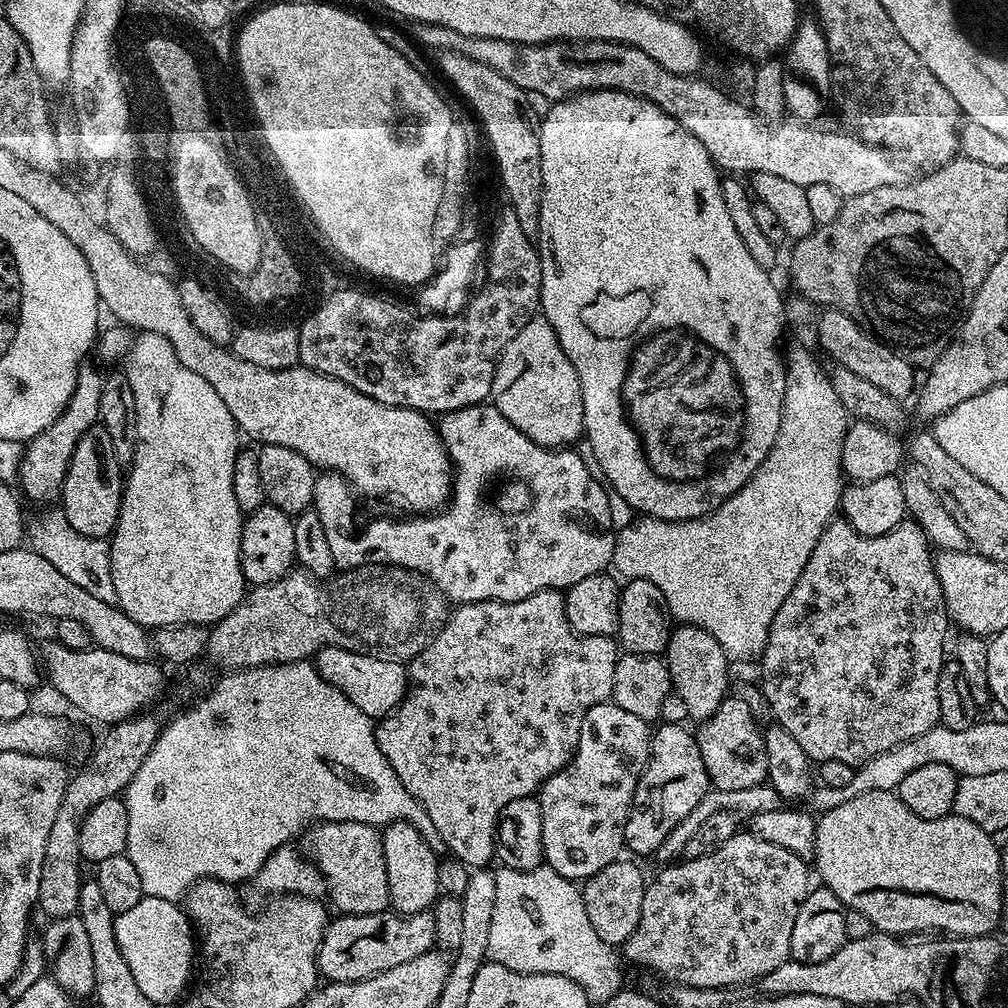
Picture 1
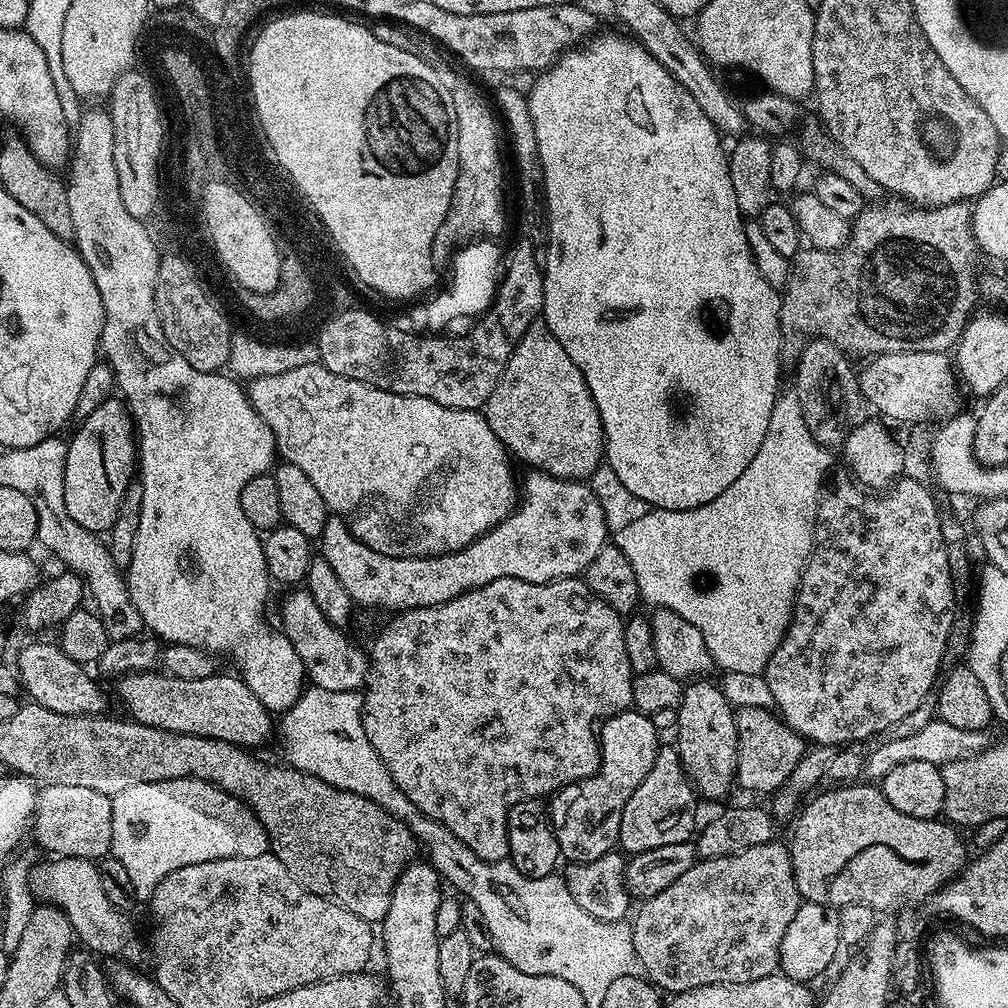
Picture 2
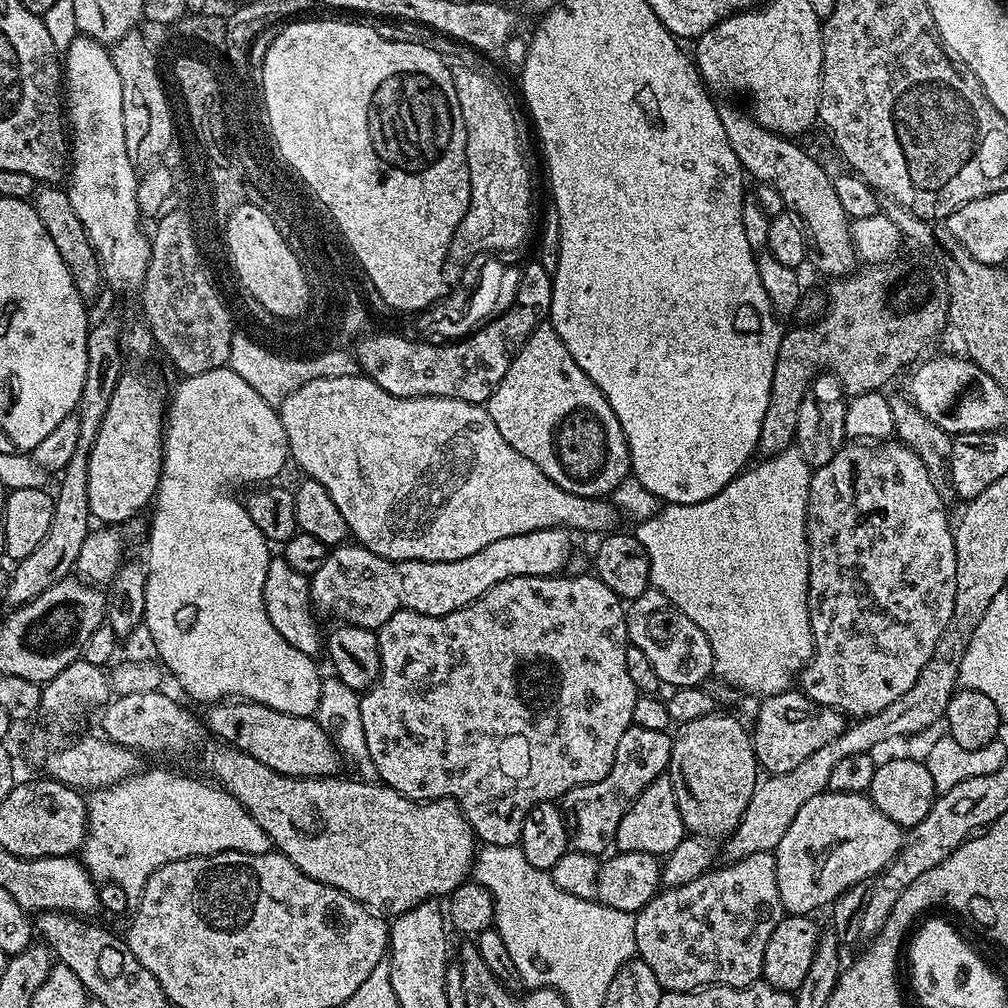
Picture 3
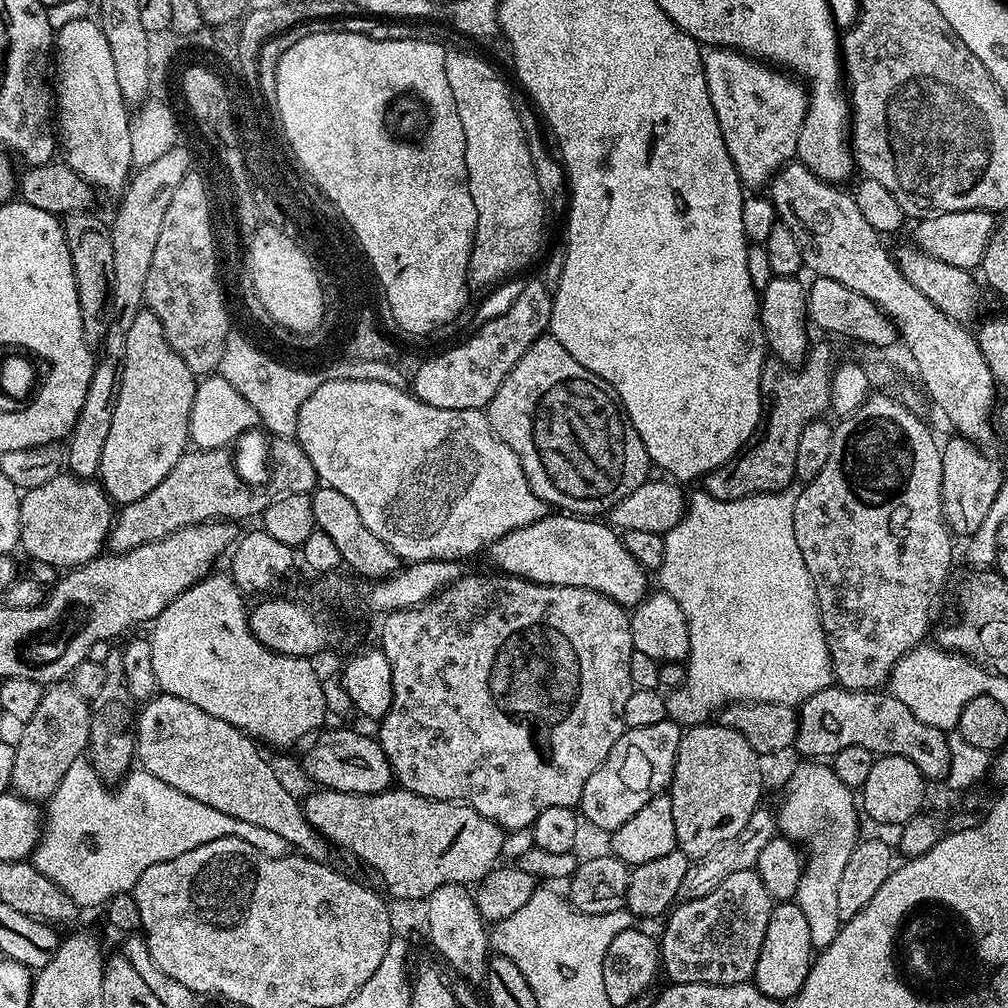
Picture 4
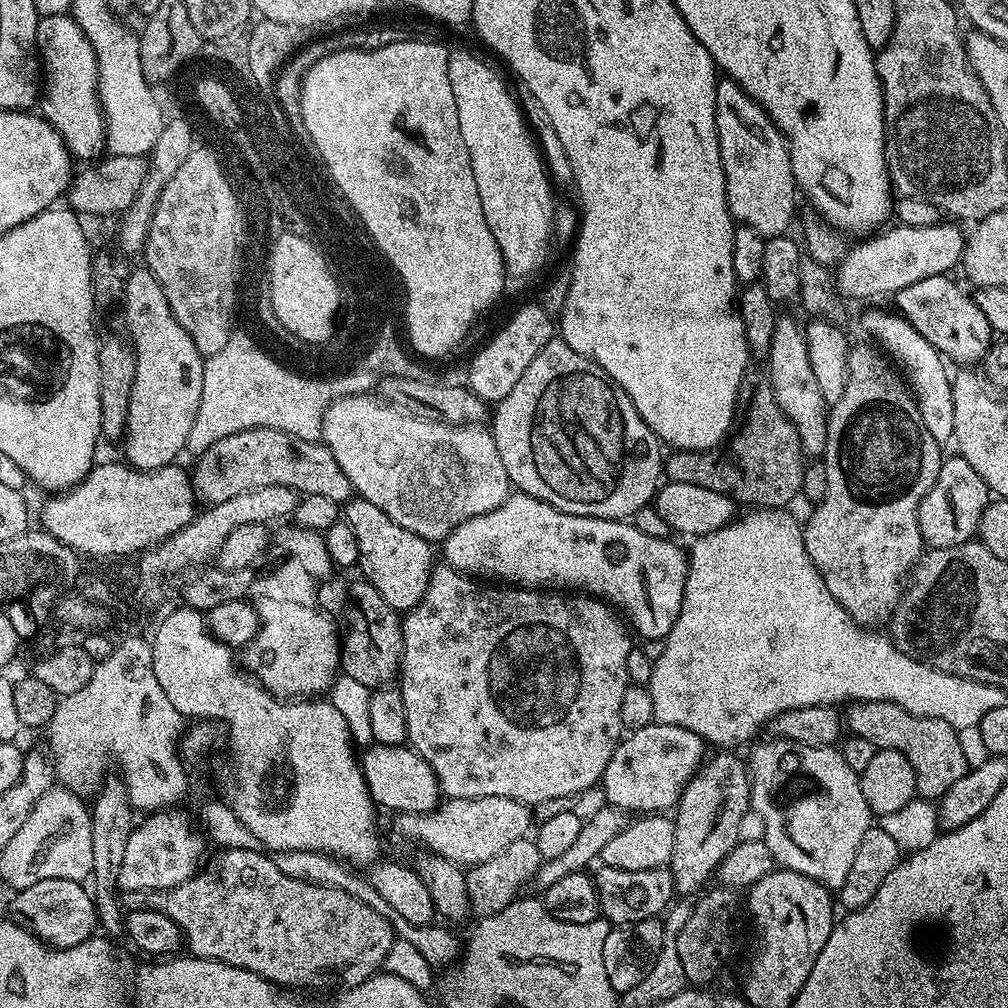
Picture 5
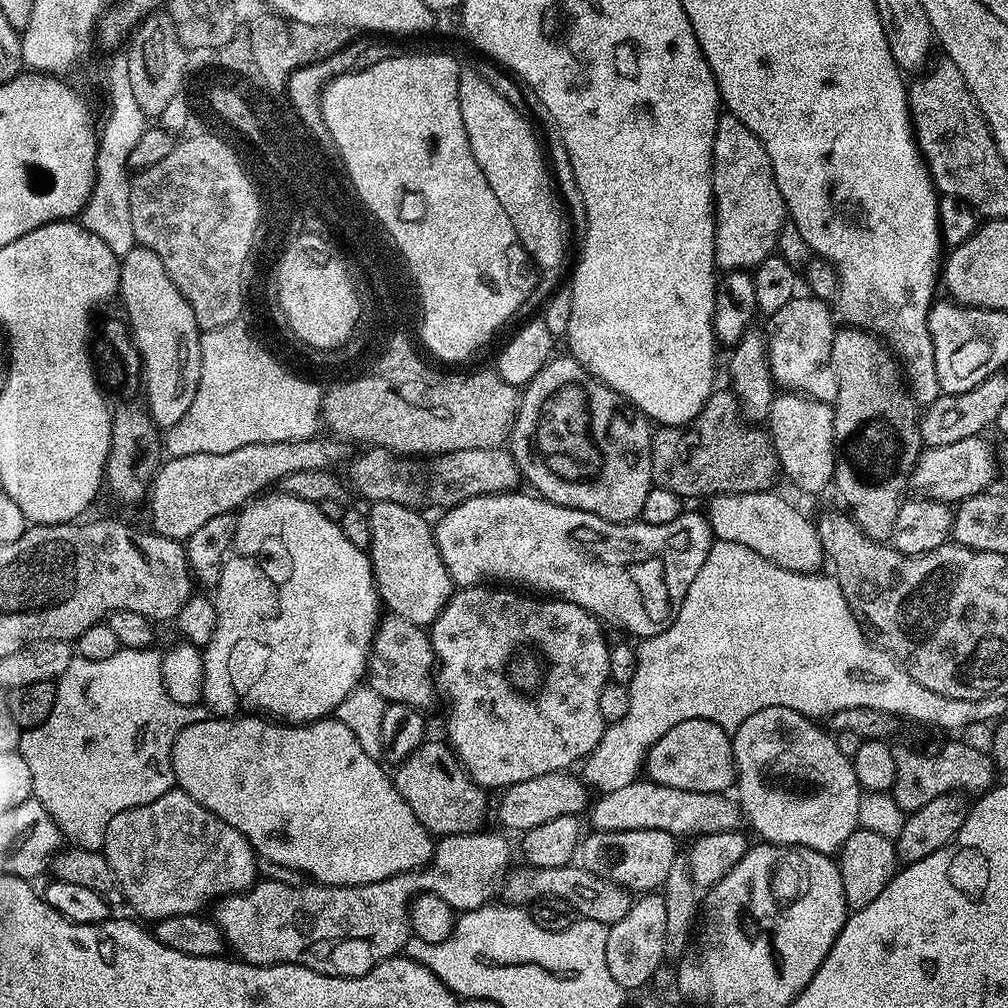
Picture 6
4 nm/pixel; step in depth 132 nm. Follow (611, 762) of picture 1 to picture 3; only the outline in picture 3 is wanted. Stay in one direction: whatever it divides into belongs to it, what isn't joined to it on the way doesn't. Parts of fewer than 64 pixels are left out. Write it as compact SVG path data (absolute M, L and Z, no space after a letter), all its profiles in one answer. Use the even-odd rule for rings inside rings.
M631 727L622 734L614 758L614 766L602 782L590 782L570 790L562 798L564 825L568 831L568 843L575 851L599 857L613 847L616 827L622 822L622 814L654 782L665 775L672 753L672 736L668 732Z

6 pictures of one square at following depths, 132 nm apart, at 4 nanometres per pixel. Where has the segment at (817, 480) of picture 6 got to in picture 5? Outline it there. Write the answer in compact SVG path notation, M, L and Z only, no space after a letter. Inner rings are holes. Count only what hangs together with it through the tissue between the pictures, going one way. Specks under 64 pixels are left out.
M777 315L774 338L768 347L766 359L768 359L766 375L772 384L774 398L778 398L778 406L782 406L794 430L798 430L798 438L805 457L823 457L828 437L829 409L824 403L824 395L818 386L814 366L810 362L805 325L803 323L800 325L792 316Z

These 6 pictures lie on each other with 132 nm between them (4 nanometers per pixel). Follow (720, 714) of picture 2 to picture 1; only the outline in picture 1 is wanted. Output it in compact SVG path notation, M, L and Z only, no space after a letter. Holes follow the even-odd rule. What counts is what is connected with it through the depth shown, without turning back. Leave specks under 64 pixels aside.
M680 624L671 629L666 663L672 679L673 693L678 698L682 698L688 720L692 722L708 720L710 714L718 710L724 697L729 695L728 667L730 667L730 661L722 650L722 646L718 646L716 639L705 628L694 624Z

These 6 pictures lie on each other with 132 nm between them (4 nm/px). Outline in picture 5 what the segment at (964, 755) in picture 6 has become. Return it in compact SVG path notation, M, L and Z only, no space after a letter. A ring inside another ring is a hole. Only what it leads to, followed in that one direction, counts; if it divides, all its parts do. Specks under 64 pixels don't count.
M858 700L847 705L846 728L851 735L866 738L874 742L877 750L889 748L898 750L914 766L917 797L939 801L941 796L970 771L965 756L962 755L960 733L950 722L942 722L942 718L926 718L912 716L910 710L898 706L894 702L874 702Z

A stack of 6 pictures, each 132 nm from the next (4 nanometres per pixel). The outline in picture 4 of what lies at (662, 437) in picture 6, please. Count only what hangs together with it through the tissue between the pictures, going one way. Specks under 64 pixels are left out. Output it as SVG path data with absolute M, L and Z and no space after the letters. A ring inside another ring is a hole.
M813 343L807 356L799 366L789 366L775 358L765 359L760 386L762 389L762 423L750 443L739 454L732 457L722 466L703 477L702 488L715 500L737 500L747 496L757 496L763 492L783 492L789 487L788 483L796 480L794 462L798 458L798 438L802 438L802 430L811 420L821 415L823 408L829 407L832 398L832 374L834 359L832 348L828 344Z

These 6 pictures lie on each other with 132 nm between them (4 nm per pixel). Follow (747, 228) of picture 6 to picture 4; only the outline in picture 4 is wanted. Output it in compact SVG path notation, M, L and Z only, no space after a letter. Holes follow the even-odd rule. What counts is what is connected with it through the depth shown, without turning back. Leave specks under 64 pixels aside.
M717 48L703 53L706 90L710 94L712 108L718 114L718 126L730 150L730 158L738 170L738 178L745 189L760 190L772 177L796 156L798 134L802 134L802 122L808 109L808 92L799 79L785 74L775 66L769 66L743 52L732 48Z

